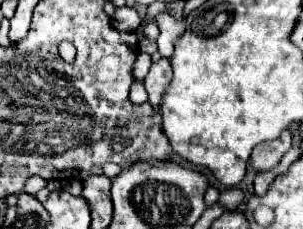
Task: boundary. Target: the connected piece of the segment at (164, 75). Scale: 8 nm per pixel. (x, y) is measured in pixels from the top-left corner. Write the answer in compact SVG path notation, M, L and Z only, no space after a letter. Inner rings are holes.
M161 58L159 62L155 62L149 70L149 74L145 76L143 84L145 84L145 90L149 94L149 104L153 108L159 108L159 102L161 102L161 96L163 96L163 90L167 88L171 80L171 64L167 58Z

